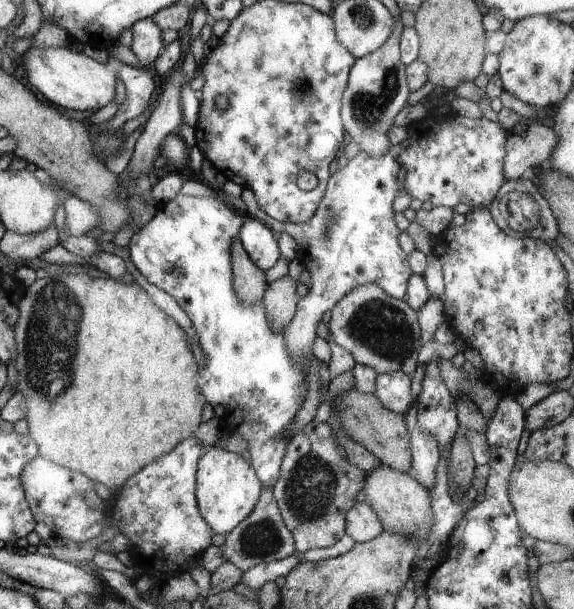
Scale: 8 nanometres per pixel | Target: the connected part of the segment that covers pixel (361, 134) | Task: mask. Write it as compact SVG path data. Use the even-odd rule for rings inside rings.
M393 18L394 30L388 42L362 58L356 59L349 72L348 86L342 97L342 120L345 123L348 142L355 142L360 146L361 152L368 152L370 156L386 154L391 142L388 132L394 125L396 115L408 105L409 89L405 66L401 61L400 36L404 30L401 18Z

